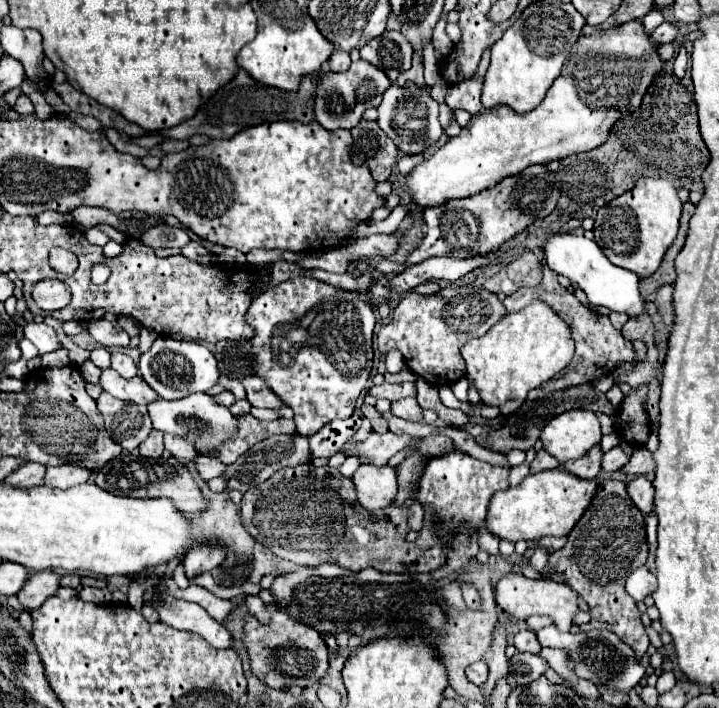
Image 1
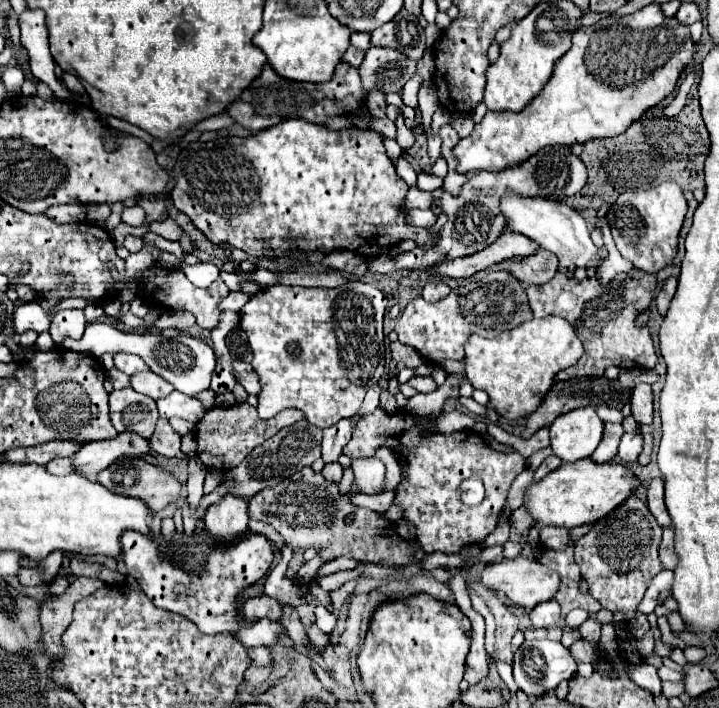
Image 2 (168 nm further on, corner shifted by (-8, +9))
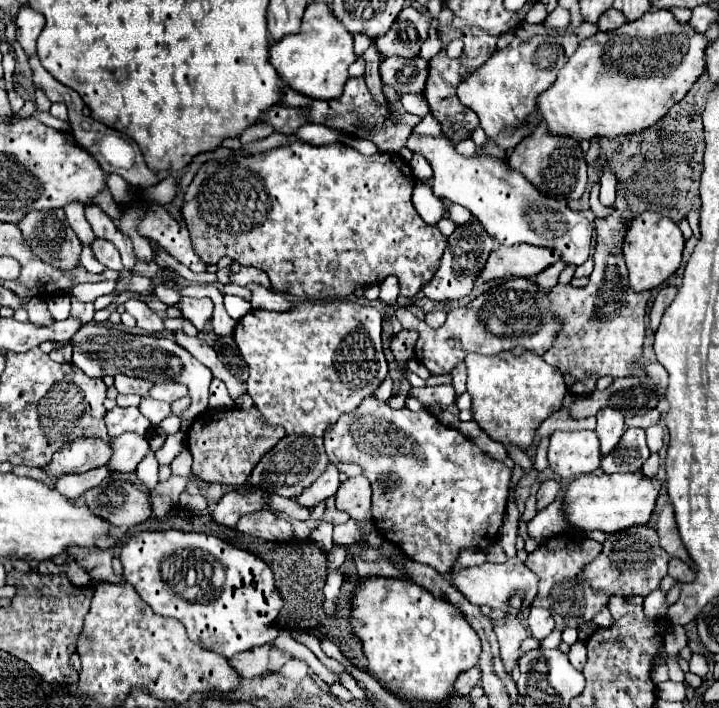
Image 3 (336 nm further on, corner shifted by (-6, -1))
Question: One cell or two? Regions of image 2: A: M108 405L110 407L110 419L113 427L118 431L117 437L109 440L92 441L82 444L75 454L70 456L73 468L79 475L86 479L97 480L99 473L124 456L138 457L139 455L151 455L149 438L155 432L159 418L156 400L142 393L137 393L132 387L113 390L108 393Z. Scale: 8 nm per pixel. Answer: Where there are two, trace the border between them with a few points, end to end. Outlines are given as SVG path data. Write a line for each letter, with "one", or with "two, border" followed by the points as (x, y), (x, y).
A: two, border (118, 433), (130, 431), (143, 436), (147, 440)

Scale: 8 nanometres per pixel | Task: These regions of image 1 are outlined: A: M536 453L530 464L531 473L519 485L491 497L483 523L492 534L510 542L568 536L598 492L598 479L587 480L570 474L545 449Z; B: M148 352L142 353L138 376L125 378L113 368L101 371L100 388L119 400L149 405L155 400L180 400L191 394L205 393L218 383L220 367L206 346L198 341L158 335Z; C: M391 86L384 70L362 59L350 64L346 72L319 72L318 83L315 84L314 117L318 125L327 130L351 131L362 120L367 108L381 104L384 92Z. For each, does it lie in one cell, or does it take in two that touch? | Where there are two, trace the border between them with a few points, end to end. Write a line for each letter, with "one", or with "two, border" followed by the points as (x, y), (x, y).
A: two, border (559, 467), (545, 470), (531, 473)
B: two, border (139, 373), (148, 386), (158, 398)
C: one

